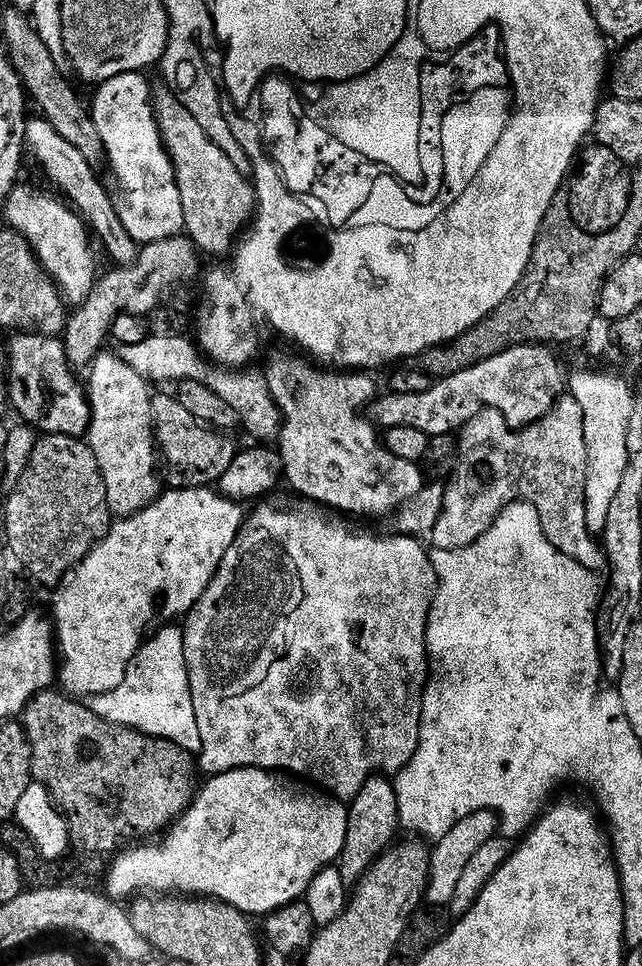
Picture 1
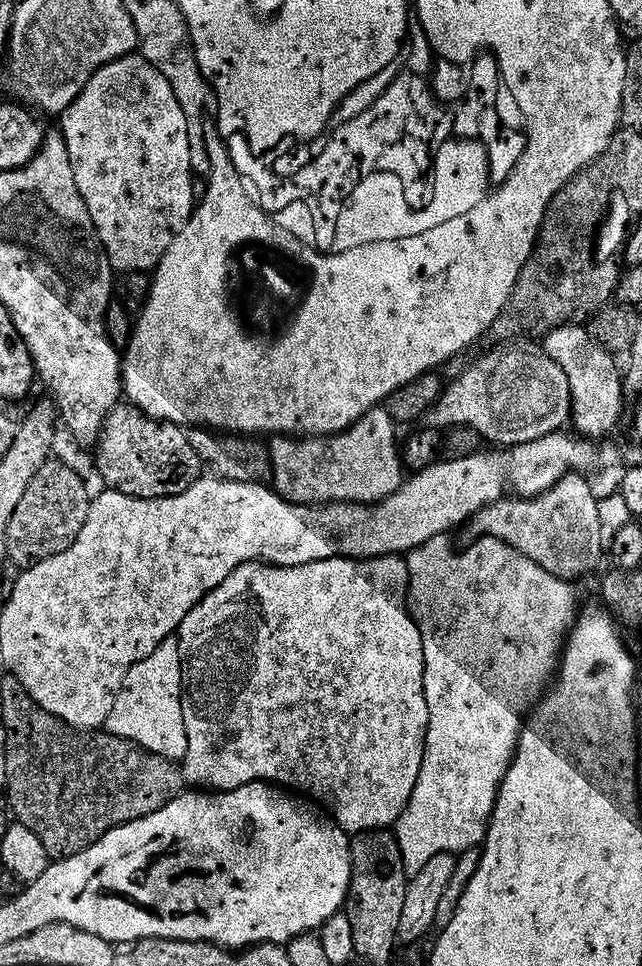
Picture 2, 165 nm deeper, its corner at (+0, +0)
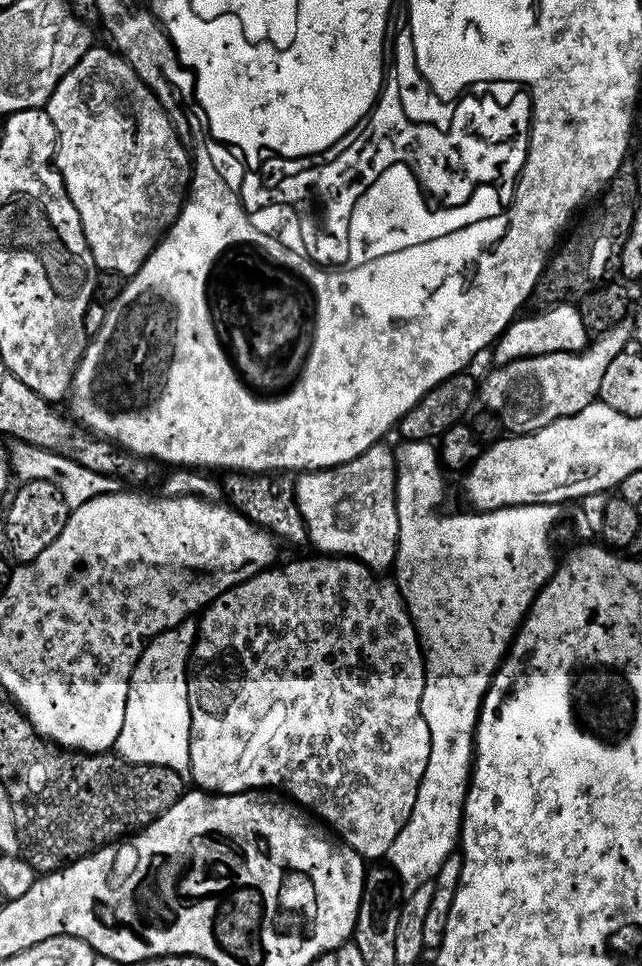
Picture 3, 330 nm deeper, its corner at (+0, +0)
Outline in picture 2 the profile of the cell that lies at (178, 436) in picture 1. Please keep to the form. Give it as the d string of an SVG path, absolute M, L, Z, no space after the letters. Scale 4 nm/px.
M121 402L104 420L104 430L95 449L96 468L109 489L134 498L153 500L163 496L177 496L194 486L205 475L206 469L198 450L190 444L188 432L181 425L163 420L152 420L141 408L131 402Z

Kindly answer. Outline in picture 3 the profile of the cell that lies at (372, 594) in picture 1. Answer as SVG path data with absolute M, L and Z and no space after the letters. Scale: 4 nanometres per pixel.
M316 558L320 560L300 560L297 564L288 564L285 568L273 566L268 571L239 584L226 594L218 597L209 608L205 608L202 619L198 624L196 646L192 650L192 662L190 665L190 710L192 711L192 741L190 742L190 762L192 779L197 789L207 790L218 796L241 796L244 792L255 793L257 790L279 790L295 800L301 808L315 814L329 829L335 830L357 854L363 856L365 861L380 862L388 855L388 851L398 842L398 834L410 822L410 814L414 814L414 806L418 802L418 794L422 786L422 778L426 774L426 766L430 766L430 750L432 739L430 738L430 726L426 726L426 718L420 712L422 710L422 694L426 686L424 677L424 649L420 647L420 635L416 633L416 627L412 625L412 615L404 604L404 595L400 593L400 585L388 578L381 578L371 568L361 564L359 560L351 558Z

